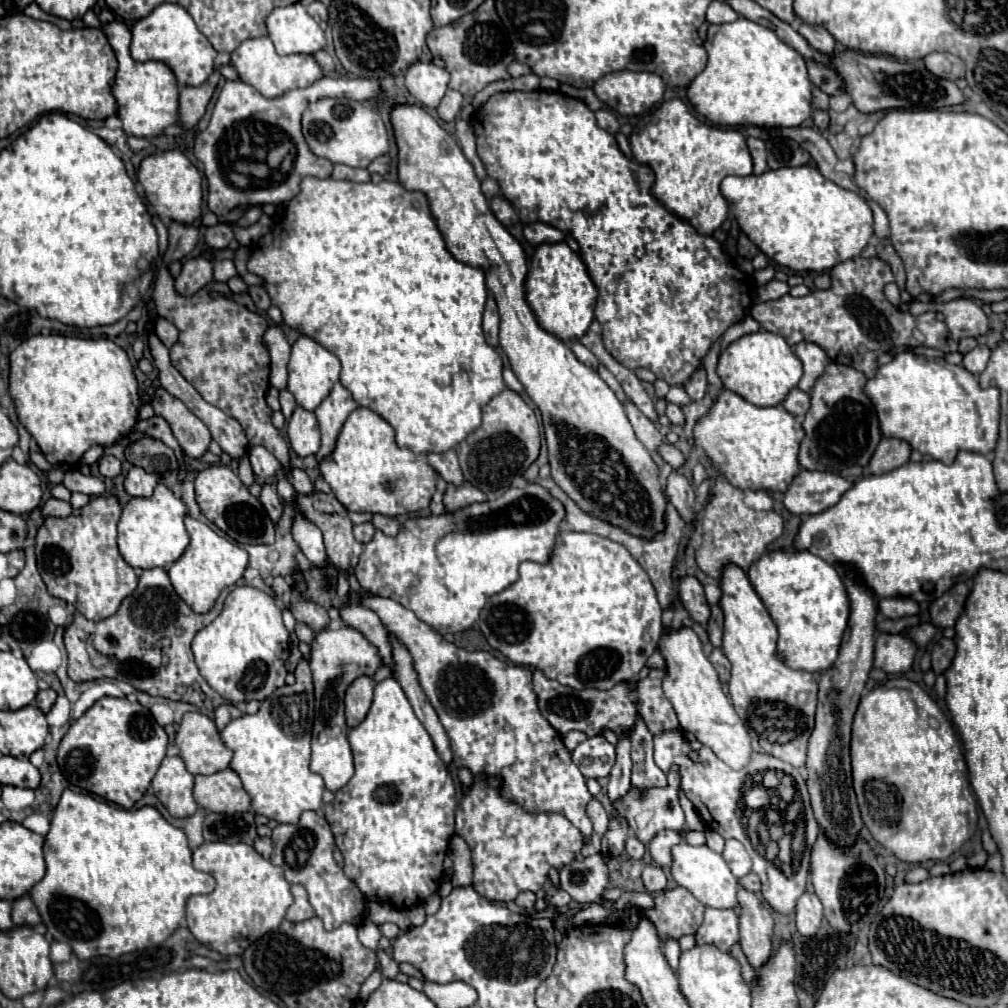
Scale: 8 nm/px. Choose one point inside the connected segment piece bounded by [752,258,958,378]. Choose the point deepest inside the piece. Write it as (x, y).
(853, 322)

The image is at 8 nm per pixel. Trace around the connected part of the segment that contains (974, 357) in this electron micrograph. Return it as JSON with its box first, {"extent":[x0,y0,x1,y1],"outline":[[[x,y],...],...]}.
{"extent":[962,346,990,374],"outline":[[[976,346],[974,350],[970,350],[970,352],[964,356],[962,366],[964,366],[966,370],[970,370],[972,374],[980,374],[980,372],[986,368],[988,360],[990,360],[990,348],[988,348],[988,346]]]}

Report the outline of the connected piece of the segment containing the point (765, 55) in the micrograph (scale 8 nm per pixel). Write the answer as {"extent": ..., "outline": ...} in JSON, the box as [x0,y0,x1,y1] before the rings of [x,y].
{"extent":[688,16,812,128],"outline":[[[740,16],[730,24],[712,24],[706,32],[704,48],[708,62],[692,80],[688,100],[710,122],[720,126],[796,128],[810,118],[812,84],[806,62],[772,30]]]}

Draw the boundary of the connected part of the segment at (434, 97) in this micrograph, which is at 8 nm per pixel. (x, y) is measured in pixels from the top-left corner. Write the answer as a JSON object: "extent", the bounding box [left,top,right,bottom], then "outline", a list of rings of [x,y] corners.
{"extent":[406,62,450,108],"outline":[[[414,62],[406,72],[408,92],[428,108],[436,108],[448,88],[450,74],[434,62]]]}

